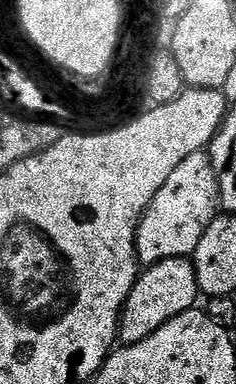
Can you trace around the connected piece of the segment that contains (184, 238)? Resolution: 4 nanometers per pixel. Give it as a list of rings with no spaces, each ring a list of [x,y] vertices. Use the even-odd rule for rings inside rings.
[[[208,152],[192,153],[171,171],[167,183],[151,199],[145,208],[141,221],[137,224],[137,260],[148,267],[163,259],[176,257],[192,258],[203,231],[213,222],[219,213],[219,194],[217,191],[217,173]]]

